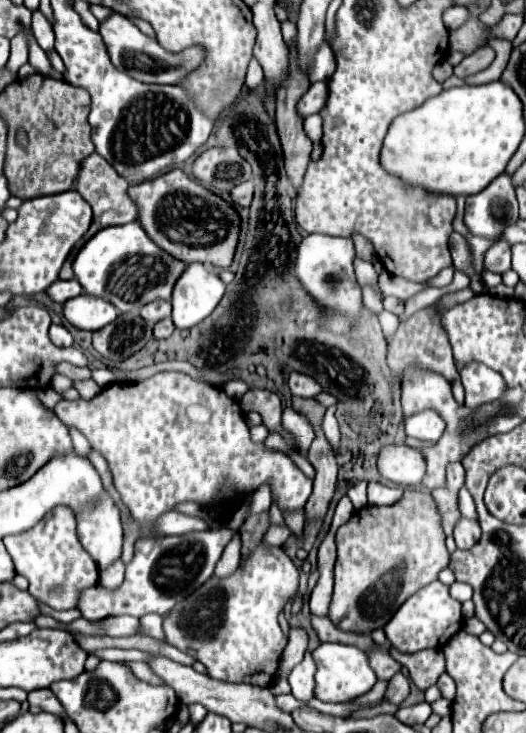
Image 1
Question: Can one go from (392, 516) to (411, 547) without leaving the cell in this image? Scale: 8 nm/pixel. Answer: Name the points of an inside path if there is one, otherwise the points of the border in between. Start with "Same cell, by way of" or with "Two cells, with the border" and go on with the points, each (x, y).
Same cell, by way of (409, 529)

